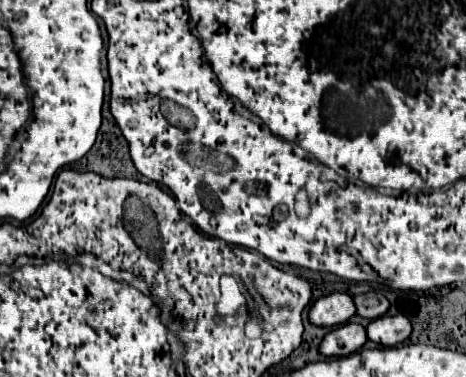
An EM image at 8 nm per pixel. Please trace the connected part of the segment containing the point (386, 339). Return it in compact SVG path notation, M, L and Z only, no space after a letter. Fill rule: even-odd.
M398 314L398 316L382 316L382 318L372 320L368 324L366 332L368 332L368 338L372 342L376 342L376 344L396 346L396 344L404 342L410 336L412 324L410 324L410 320L404 314Z

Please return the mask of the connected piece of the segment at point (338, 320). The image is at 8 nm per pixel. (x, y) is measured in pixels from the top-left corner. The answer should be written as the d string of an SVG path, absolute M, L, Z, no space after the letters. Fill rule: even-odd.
M344 292L322 296L310 308L310 322L316 326L338 326L348 322L356 314L352 296Z

